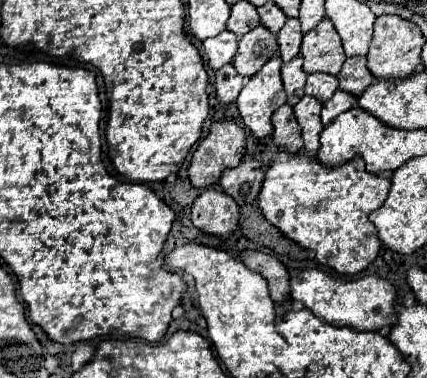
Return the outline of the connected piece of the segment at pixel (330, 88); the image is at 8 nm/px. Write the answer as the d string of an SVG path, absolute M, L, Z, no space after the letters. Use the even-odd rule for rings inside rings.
M312 73L312 75L308 75L304 93L310 95L310 97L316 97L318 101L324 103L324 101L328 101L334 95L336 89L338 89L338 79L334 75Z

